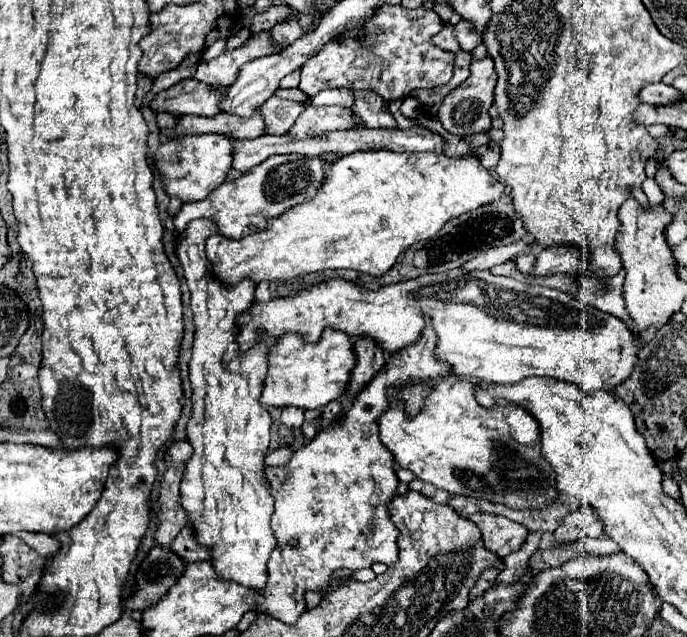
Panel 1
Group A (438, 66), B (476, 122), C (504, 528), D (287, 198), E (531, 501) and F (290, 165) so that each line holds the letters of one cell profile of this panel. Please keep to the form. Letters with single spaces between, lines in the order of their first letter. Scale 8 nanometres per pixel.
A
B
C
D F
E

